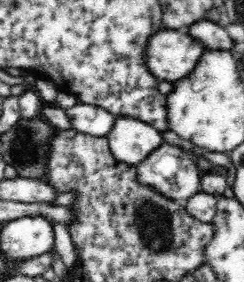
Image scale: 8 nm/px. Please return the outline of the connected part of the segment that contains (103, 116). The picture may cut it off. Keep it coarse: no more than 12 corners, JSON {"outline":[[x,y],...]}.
{"outline":[[92,105],[66,111],[74,129],[107,137],[116,116]]}

